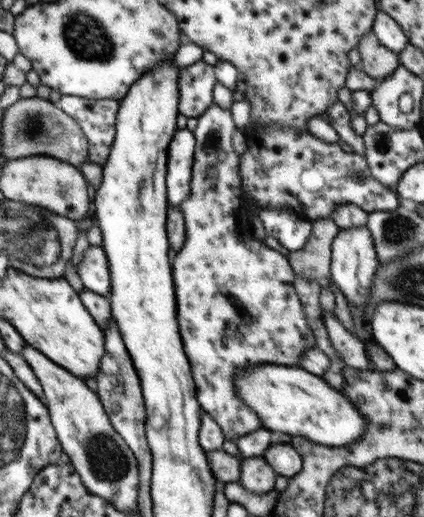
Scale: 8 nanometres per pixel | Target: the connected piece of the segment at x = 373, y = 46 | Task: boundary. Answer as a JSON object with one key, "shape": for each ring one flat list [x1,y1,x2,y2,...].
{"shape":[[372,30,360,39,356,49,361,56,360,68,377,82,388,78,400,65,399,55,380,44]]}

